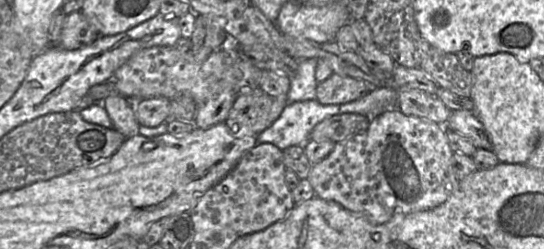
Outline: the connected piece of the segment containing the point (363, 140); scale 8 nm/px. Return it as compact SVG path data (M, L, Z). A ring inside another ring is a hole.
M398 108L371 118L367 130L336 142L332 152L312 166L307 177L315 196L334 201L354 213L366 215L375 223L387 223L397 215L434 208L458 189L453 166L453 151L442 124L417 116L407 116Z

